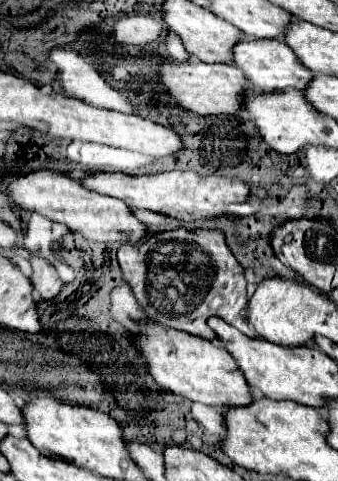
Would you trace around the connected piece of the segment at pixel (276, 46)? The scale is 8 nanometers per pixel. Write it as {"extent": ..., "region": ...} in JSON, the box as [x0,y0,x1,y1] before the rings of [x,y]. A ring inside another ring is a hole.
{"extent":[233,39,311,91],"region":[[[241,39],[233,45],[233,65],[245,71],[247,81],[259,91],[285,91],[297,89],[303,91],[311,79],[311,71],[305,69],[295,57],[293,49],[283,39],[265,39],[265,41],[249,41]]]}

